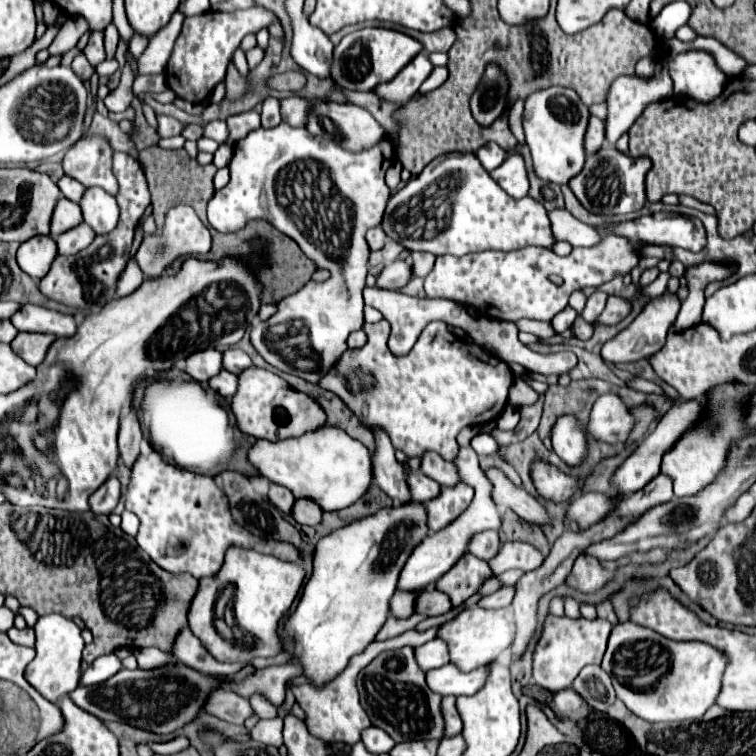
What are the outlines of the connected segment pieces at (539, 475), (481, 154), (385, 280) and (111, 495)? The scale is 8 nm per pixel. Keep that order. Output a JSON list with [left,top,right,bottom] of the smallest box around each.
[[532,461,580,503],[476,143,506,173],[376,261,412,291],[90,475,120,515]]

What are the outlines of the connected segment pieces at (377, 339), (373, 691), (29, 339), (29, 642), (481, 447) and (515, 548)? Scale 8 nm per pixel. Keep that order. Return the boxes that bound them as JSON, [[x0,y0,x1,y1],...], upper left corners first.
[[318,323,514,461],[358,647,444,743],[10,333,56,367],[8,627,34,647],[472,433,500,457],[490,543,544,575]]

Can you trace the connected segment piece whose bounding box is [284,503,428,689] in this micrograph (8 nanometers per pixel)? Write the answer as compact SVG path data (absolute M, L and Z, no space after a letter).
M408 503L406 507L392 507L392 509L386 509L386 511L378 511L378 515L370 515L370 519L360 519L358 523L350 523L350 525L346 525L346 527L342 527L342 529L338 529L338 531L334 531L334 533L330 533L330 535L326 535L326 537L322 537L322 539L318 541L316 551L314 551L314 571L312 571L312 577L310 577L310 581L304 585L304 591L302 591L302 597L300 597L300 603L298 603L296 611L294 611L294 613L286 619L286 623L284 623L284 631L290 633L290 639L300 647L300 651L296 651L292 663L296 663L296 665L302 667L302 675L308 679L310 685L314 685L314 687L320 689L320 687L324 687L326 683L334 681L334 679L346 669L348 661L350 661L354 655L360 655L360 653L376 639L378 631L382 629L382 625L386 623L386 619L388 619L388 615L390 615L390 599L392 599L392 595L394 595L394 591L396 591L400 571L402 571L404 563L408 561L410 553L414 551L414 547L416 547L426 535L428 535L428 531L426 531L426 505L422 505L422 503Z

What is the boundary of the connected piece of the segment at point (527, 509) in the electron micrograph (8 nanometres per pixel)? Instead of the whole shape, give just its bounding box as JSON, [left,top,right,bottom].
[486,469,550,525]

